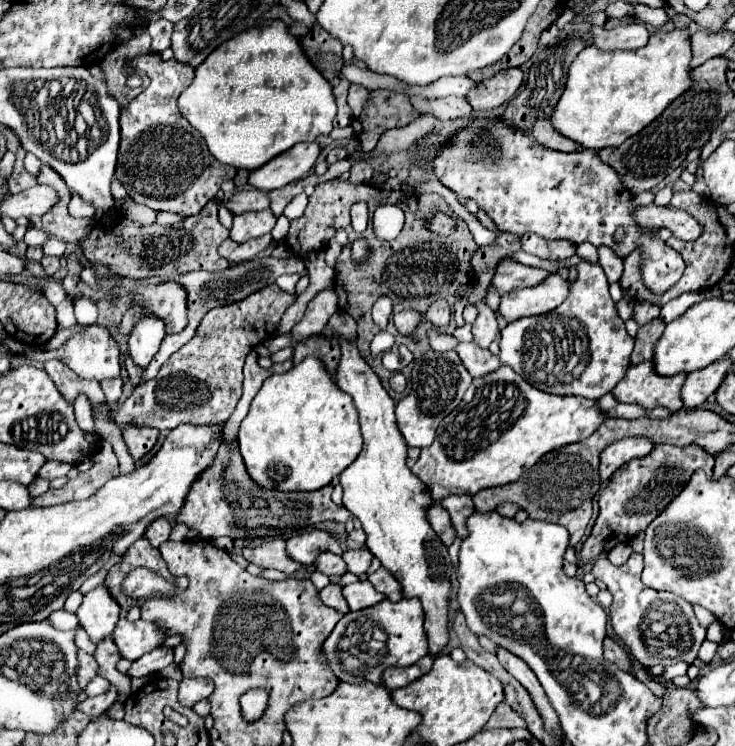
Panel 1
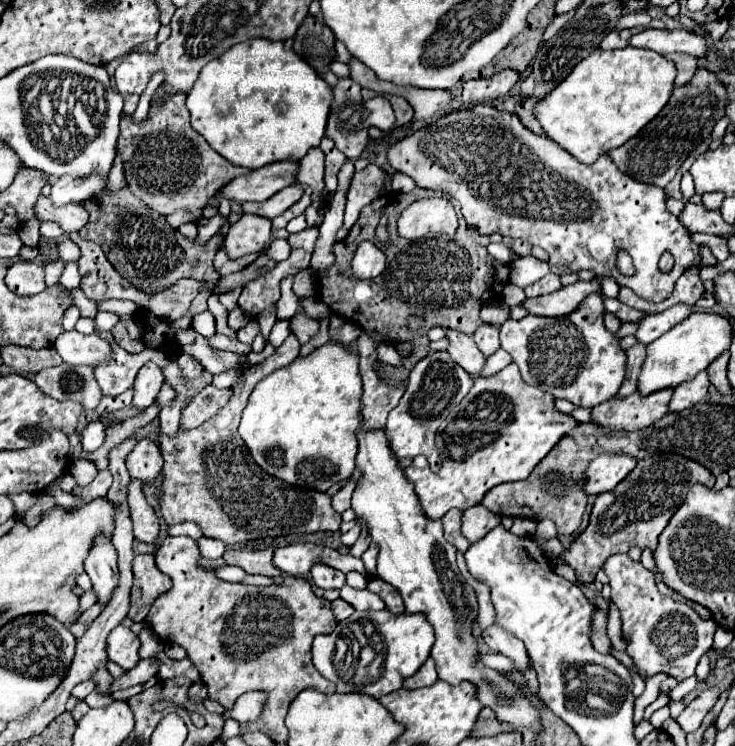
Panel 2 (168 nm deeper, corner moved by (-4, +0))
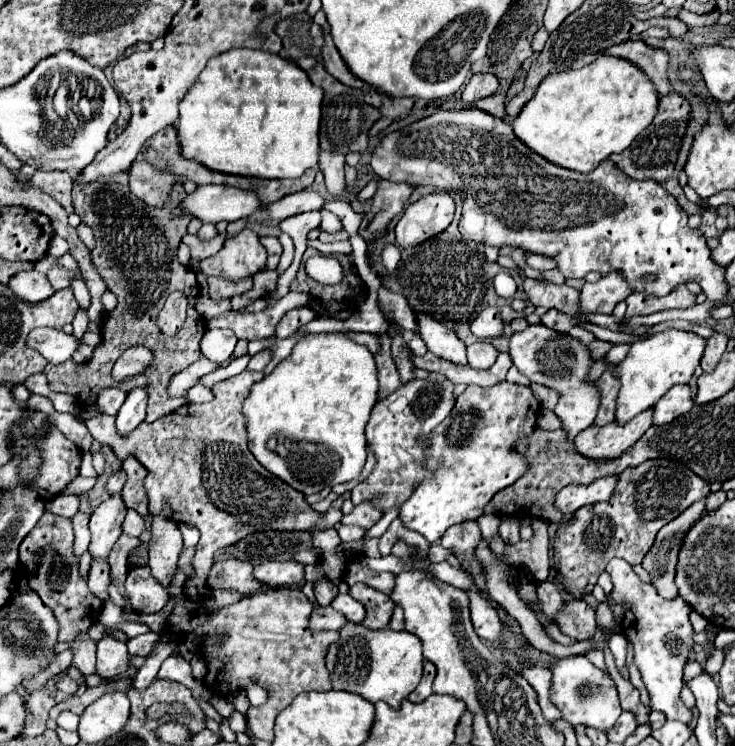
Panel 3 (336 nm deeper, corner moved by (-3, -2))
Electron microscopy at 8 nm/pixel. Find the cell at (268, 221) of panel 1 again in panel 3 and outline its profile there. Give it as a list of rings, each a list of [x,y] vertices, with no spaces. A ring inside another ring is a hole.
[[[242,230],[236,238],[224,242],[222,250],[200,262],[198,272],[218,276],[230,282],[252,278],[266,270],[266,250],[252,230]]]

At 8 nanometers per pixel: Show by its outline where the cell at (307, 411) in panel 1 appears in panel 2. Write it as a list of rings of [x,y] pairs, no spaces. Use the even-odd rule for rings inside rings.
[[[327,342],[255,386],[243,410],[239,434],[267,474],[327,492],[335,482],[353,474],[361,394],[359,356],[337,342]]]

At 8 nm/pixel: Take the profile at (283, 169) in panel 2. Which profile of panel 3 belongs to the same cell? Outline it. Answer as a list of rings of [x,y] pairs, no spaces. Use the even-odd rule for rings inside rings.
[[[196,186],[192,194],[186,194],[180,200],[180,204],[172,210],[172,216],[190,216],[190,218],[198,218],[204,224],[218,224],[218,222],[234,222],[246,218],[258,208],[260,204],[254,192],[242,192],[232,186]]]

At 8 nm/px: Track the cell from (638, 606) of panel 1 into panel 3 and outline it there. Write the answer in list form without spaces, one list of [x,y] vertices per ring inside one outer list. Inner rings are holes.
[[[620,558],[610,560],[606,572],[612,576],[612,582],[614,582],[614,592],[612,592],[614,600],[624,606],[622,628],[624,628],[624,634],[634,644],[634,662],[650,694],[650,708],[662,712],[668,720],[680,720],[684,724],[690,724],[692,710],[686,708],[680,700],[680,690],[684,686],[682,670],[694,648],[694,642],[692,642],[694,630],[688,620],[688,614],[692,612],[690,604],[686,604],[680,596],[674,600],[660,598],[656,588],[652,584],[644,584],[634,574],[632,566]]]

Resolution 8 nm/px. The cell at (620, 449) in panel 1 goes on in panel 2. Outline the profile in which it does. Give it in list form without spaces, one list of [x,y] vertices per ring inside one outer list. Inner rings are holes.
[[[603,454],[597,456],[589,468],[587,468],[587,482],[585,490],[587,494],[601,494],[607,490],[613,490],[633,468],[637,460],[629,454]]]

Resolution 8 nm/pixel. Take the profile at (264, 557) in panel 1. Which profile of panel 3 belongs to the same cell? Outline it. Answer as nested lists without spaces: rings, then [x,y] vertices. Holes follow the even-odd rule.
[[[222,560],[214,562],[206,584],[212,590],[232,590],[242,596],[252,596],[262,590],[262,584],[252,576],[252,564],[244,560]]]

